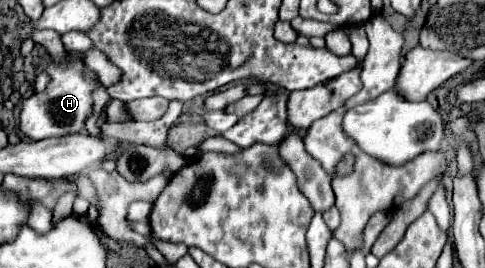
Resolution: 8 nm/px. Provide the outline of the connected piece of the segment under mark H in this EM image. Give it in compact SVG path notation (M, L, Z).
M67 51L67 59L63 63L51 61L45 71L49 73L45 91L27 97L19 115L19 131L33 141L79 133L85 127L87 117L93 113L93 91L97 87L97 81L81 61L79 51Z

